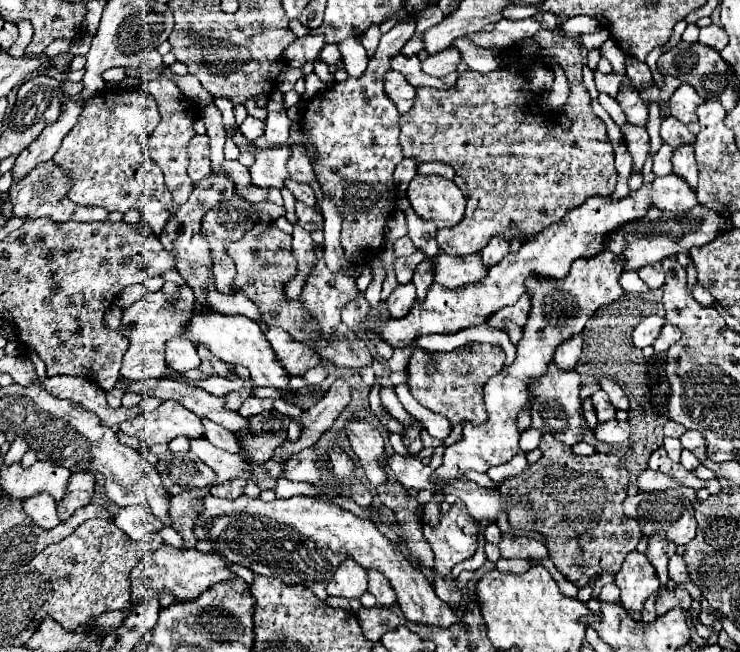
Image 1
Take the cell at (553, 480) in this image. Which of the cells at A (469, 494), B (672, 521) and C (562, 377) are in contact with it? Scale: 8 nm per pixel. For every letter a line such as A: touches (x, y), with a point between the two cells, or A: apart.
A: touches (507, 498)
B: touches (631, 518)
C: touches (557, 439)

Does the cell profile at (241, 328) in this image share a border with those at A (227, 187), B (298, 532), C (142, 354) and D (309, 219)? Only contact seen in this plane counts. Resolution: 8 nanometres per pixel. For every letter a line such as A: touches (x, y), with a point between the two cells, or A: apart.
A: touches (203, 307)
B: apart
C: touches (188, 321)
D: apart

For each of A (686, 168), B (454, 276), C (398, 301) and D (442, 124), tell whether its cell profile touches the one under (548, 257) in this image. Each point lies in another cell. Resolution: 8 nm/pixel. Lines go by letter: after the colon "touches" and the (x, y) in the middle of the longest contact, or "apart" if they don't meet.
A: touches (684, 180)
B: touches (462, 285)
C: touches (406, 313)
D: touches (566, 213)

